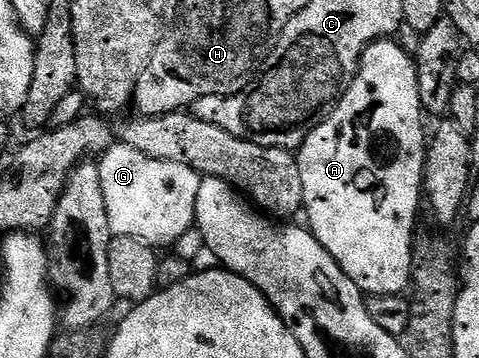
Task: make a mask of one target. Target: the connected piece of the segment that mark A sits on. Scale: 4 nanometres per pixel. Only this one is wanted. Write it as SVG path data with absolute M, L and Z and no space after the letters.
M380 40L371 43L363 53L363 59L359 62L359 72L355 75L353 84L343 94L343 98L335 106L334 112L323 121L320 126L312 130L311 135L305 139L303 145L297 151L299 171L301 172L301 184L303 185L303 210L307 214L306 225L309 227L315 239L320 242L337 260L337 264L357 284L364 295L373 294L403 294L411 286L411 272L413 269L413 243L416 241L415 217L421 210L421 195L423 192L423 165L427 159L428 131L423 131L423 118L425 111L421 104L421 96L417 92L417 72L415 60L410 53L407 54L395 43L395 40Z

